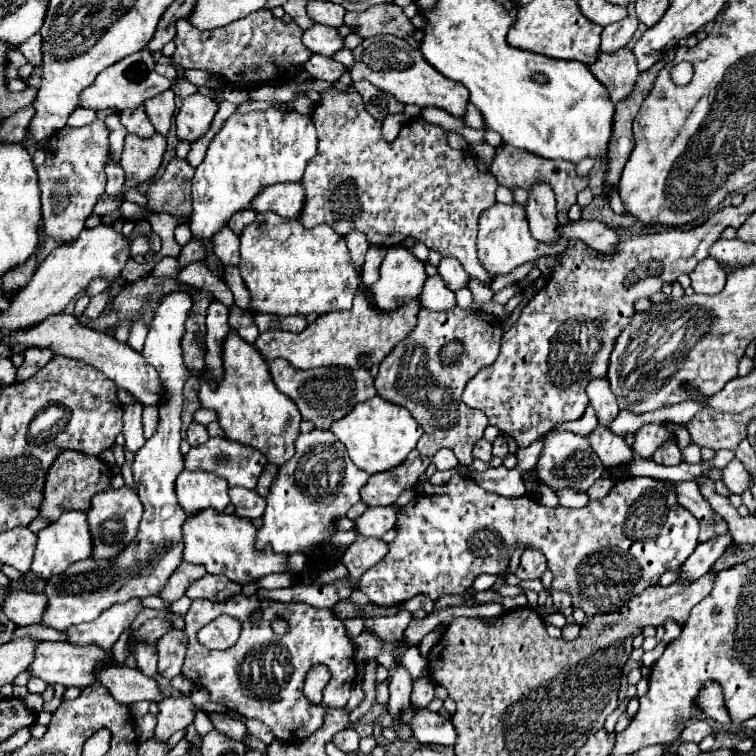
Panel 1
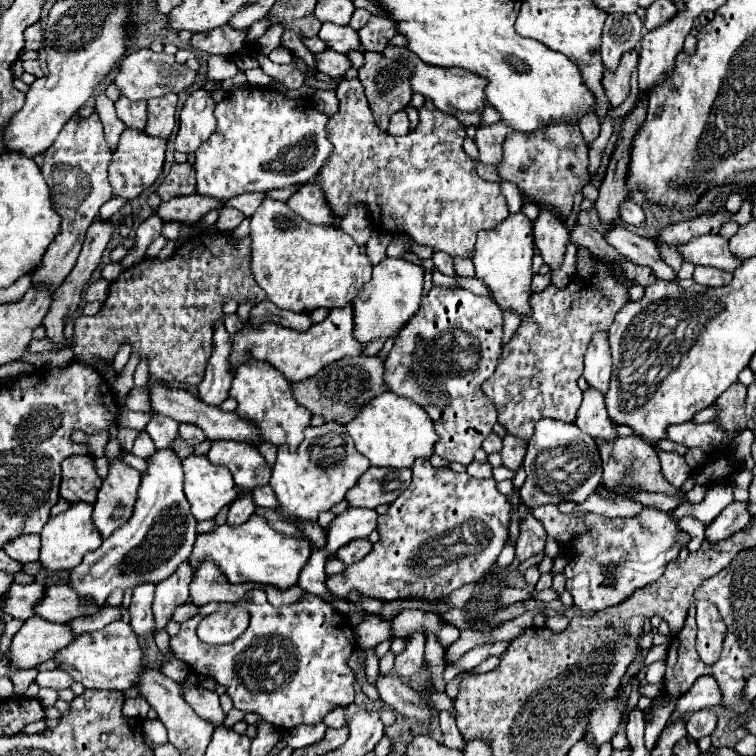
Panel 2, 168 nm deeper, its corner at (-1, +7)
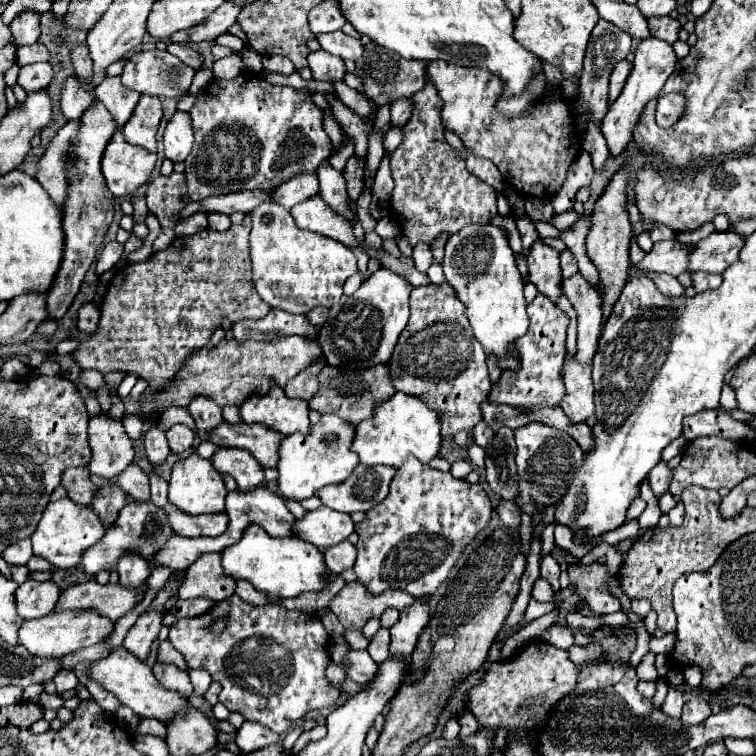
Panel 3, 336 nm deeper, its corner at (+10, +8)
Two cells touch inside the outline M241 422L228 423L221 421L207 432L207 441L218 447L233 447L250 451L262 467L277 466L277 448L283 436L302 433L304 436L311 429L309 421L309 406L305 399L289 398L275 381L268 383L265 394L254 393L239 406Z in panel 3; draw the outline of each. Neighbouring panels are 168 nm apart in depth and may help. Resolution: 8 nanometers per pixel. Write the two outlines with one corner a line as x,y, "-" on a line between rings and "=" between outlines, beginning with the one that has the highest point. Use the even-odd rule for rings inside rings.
275,381
268,383
265,394
254,393
239,406
241,422
261,423
280,436
302,433
304,436
311,429
309,421
309,406
305,399
289,398
=
221,421
207,432
207,441
218,447
233,447
250,451
262,467
277,466
277,448
283,436
261,423
228,423

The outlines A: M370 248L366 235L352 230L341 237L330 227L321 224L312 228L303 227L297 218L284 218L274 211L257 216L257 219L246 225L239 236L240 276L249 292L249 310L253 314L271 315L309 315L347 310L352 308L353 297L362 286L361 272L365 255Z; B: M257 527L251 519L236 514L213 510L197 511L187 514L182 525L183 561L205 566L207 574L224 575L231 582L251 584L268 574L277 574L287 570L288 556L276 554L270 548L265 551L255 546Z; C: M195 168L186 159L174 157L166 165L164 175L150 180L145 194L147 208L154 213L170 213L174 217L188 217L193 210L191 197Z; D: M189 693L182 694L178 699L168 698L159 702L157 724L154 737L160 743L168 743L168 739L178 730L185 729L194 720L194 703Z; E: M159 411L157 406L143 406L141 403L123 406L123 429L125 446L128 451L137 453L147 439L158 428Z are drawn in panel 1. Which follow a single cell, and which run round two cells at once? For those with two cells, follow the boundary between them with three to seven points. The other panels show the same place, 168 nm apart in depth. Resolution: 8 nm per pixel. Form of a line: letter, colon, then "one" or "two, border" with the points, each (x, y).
A: two, border (345, 237), (351, 263), (358, 272)
B: one
C: one
D: one
E: two, border (143, 406), (141, 423), (142, 433), (146, 439)

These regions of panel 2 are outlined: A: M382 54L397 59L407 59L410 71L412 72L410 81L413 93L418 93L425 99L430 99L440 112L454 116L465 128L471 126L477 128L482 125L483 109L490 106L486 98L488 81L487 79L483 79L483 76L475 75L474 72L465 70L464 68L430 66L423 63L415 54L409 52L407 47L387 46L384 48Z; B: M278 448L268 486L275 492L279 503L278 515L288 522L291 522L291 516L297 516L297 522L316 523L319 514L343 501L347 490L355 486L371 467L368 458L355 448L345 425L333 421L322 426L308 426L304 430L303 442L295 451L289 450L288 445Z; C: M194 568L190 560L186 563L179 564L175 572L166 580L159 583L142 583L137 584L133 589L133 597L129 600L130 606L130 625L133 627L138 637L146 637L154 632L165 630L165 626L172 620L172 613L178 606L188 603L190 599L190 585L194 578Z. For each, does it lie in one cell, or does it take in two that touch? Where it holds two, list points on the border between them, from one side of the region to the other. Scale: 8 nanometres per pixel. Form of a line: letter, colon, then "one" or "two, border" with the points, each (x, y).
A: one
B: one
C: two, border (156, 583), (151, 605), (154, 631)

